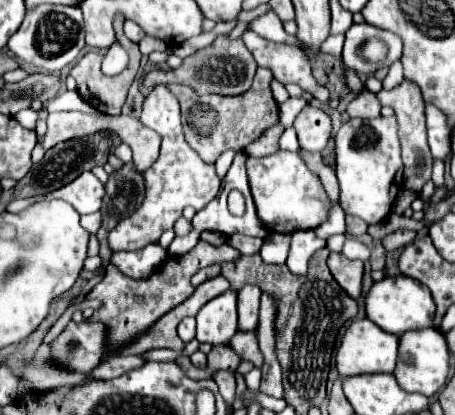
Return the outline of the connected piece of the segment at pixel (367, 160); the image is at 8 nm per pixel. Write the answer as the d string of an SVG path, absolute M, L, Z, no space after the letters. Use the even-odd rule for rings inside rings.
M353 118L345 122L337 136L337 180L339 180L339 204L345 214L363 218L367 224L379 224L391 214L393 200L403 184L403 162L399 144L397 118Z

